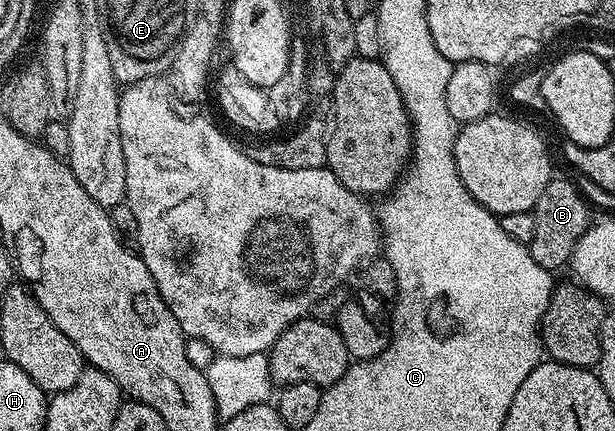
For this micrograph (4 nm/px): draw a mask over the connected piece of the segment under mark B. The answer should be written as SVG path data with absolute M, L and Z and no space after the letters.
M554 177L546 189L542 189L542 197L538 197L534 214L534 241L526 245L529 253L547 271L556 273L559 267L567 268L572 262L578 241L590 230L587 201L580 196L579 189L570 180Z

